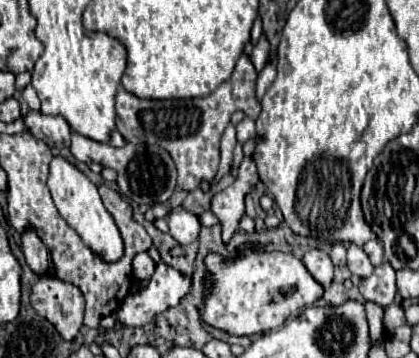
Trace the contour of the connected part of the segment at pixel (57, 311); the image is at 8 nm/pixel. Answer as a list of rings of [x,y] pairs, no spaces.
[[[41,276],[33,286],[31,306],[57,328],[63,340],[75,340],[83,324],[85,306],[83,294],[77,286],[57,280],[55,276]]]

